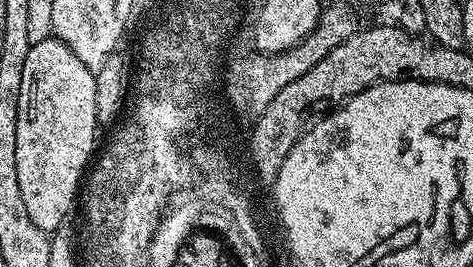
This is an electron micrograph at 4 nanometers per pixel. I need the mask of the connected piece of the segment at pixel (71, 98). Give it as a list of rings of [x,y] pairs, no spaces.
[[[51,37],[30,44],[28,58],[24,60],[24,78],[20,80],[20,113],[16,117],[16,177],[32,221],[47,233],[61,228],[70,210],[73,207],[75,210],[80,184],[96,155],[94,134],[100,129],[96,85],[95,72],[90,71],[64,41]]]

